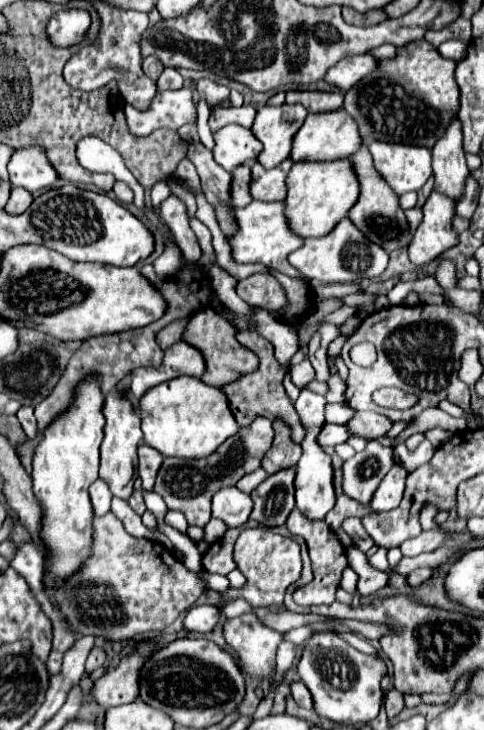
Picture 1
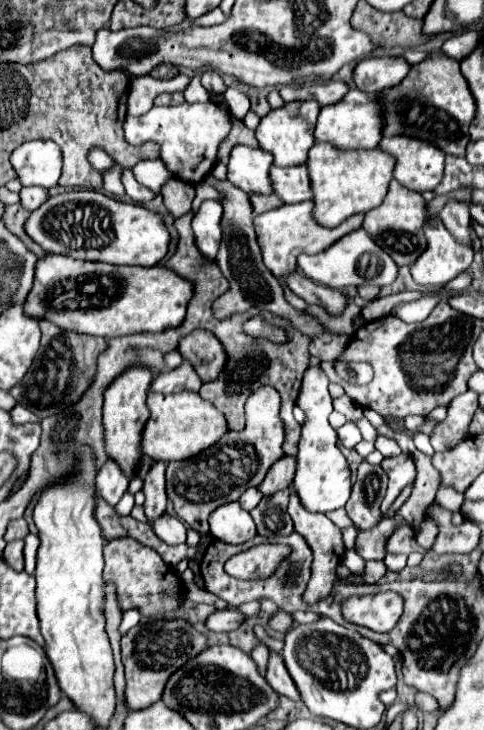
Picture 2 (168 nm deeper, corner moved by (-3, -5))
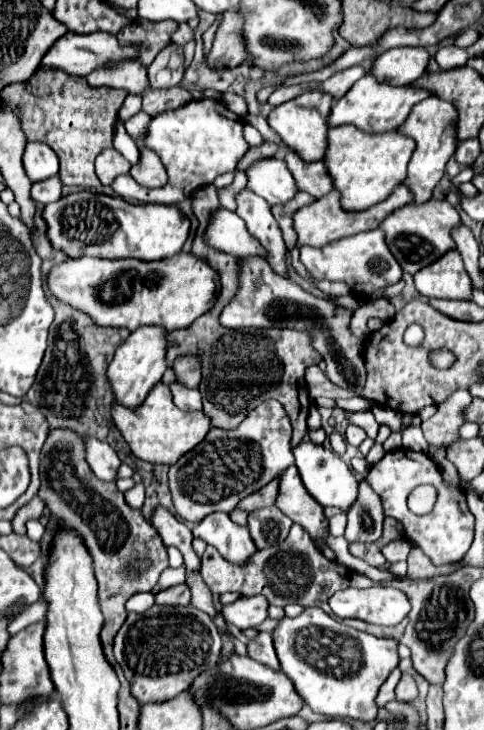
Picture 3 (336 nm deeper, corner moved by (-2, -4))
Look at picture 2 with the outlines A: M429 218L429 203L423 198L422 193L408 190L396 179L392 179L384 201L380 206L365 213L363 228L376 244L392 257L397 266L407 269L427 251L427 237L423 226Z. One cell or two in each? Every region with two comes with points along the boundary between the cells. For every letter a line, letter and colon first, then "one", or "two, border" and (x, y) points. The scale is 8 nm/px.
A: one

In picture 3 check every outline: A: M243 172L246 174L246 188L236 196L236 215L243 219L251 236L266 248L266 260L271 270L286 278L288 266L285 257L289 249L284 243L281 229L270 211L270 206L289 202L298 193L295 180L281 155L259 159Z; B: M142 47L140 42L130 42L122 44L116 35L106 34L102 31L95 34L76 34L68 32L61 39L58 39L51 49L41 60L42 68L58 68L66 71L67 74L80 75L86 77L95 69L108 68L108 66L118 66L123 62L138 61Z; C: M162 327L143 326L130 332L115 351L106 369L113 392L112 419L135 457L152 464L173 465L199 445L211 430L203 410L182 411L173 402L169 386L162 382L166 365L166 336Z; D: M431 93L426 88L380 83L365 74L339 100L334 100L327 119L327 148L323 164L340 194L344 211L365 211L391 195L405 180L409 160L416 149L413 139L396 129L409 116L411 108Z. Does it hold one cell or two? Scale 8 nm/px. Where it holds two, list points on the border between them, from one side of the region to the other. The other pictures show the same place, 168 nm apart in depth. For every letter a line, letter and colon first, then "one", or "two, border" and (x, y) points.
A: two, border (246, 188), (262, 197), (270, 205)
B: one
C: two, border (161, 382), (134, 409), (126, 408), (121, 404), (114, 404)
D: two, border (328, 128), (348, 123), (353, 124), (360, 130), (374, 133), (395, 130)

